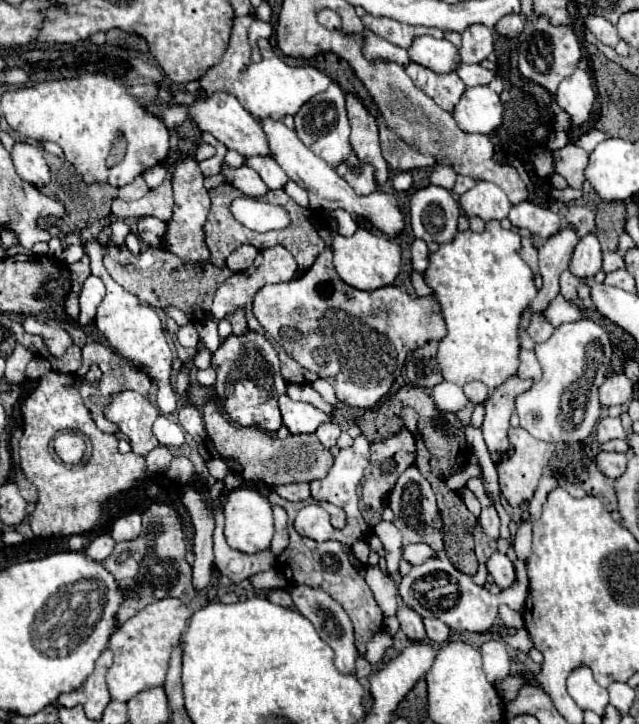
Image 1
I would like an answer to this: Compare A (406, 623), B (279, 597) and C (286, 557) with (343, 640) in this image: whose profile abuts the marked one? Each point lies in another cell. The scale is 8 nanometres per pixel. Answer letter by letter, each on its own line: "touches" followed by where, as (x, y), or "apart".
A: apart
B: touches (291, 598)
C: touches (340, 605)

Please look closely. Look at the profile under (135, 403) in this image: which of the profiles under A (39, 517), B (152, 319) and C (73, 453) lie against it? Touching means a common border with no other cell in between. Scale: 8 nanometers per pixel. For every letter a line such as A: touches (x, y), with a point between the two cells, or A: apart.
A: touches (138, 454)
B: touches (158, 407)
C: apart

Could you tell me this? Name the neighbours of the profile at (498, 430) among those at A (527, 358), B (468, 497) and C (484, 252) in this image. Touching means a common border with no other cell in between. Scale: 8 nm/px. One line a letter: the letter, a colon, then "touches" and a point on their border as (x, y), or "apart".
A: touches (524, 377)
B: apart
C: touches (503, 382)

